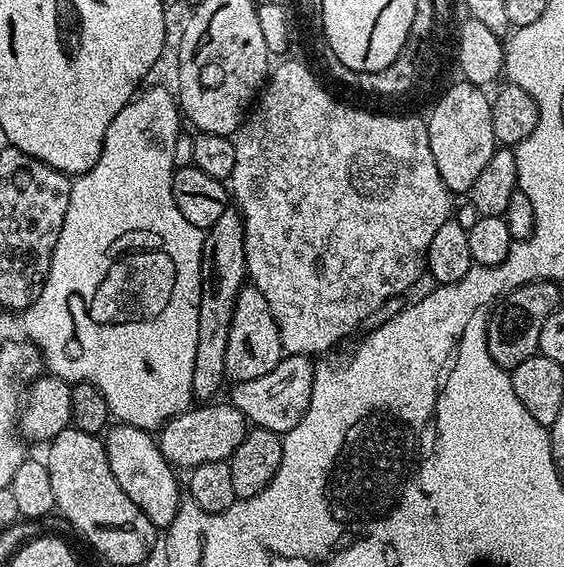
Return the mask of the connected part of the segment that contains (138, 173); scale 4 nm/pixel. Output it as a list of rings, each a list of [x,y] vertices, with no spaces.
[[[151,87],[147,92],[136,94],[135,98],[130,103],[126,103],[121,109],[121,113],[117,113],[117,117],[113,117],[113,121],[109,125],[109,129],[105,133],[105,141],[101,153],[97,157],[97,161],[88,171],[84,171],[82,175],[78,176],[71,184],[71,196],[69,197],[69,209],[65,213],[65,221],[61,225],[61,233],[57,237],[57,245],[53,249],[53,257],[49,265],[49,273],[47,279],[43,283],[41,293],[33,301],[33,305],[29,305],[27,310],[22,312],[21,319],[23,319],[23,327],[27,330],[26,338],[34,343],[38,348],[40,355],[43,356],[43,361],[46,370],[50,374],[58,375],[61,379],[66,379],[68,383],[74,385],[76,383],[91,383],[100,391],[101,397],[105,399],[108,405],[110,414],[114,416],[119,423],[128,423],[134,427],[140,427],[142,431],[149,431],[152,433],[158,432],[167,420],[175,415],[180,415],[182,411],[188,410],[192,406],[193,396],[191,390],[193,389],[193,357],[197,357],[197,321],[199,320],[199,289],[201,286],[201,272],[203,269],[203,240],[205,238],[204,228],[197,225],[189,225],[189,221],[185,221],[185,217],[181,213],[181,209],[177,209],[177,201],[173,201],[173,181],[171,178],[175,176],[177,170],[175,162],[173,161],[173,149],[177,145],[177,137],[181,134],[181,127],[179,127],[179,119],[181,123],[181,108],[177,102],[176,96],[171,95],[163,87]]]

